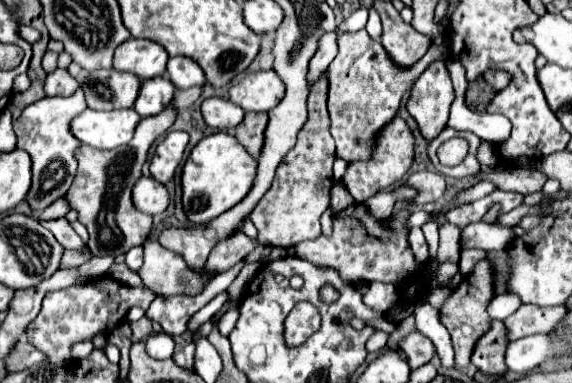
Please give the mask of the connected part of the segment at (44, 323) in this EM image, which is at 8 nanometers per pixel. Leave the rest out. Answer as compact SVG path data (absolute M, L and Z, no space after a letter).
M103 276L101 280L87 286L69 286L65 290L49 292L43 298L43 308L39 316L29 324L27 340L37 350L47 354L51 364L65 366L71 362L71 352L69 352L71 344L81 340L91 340L99 332L109 332L125 318L131 306L141 306L143 310L147 310L155 296L157 294L151 290L129 288L109 276Z

